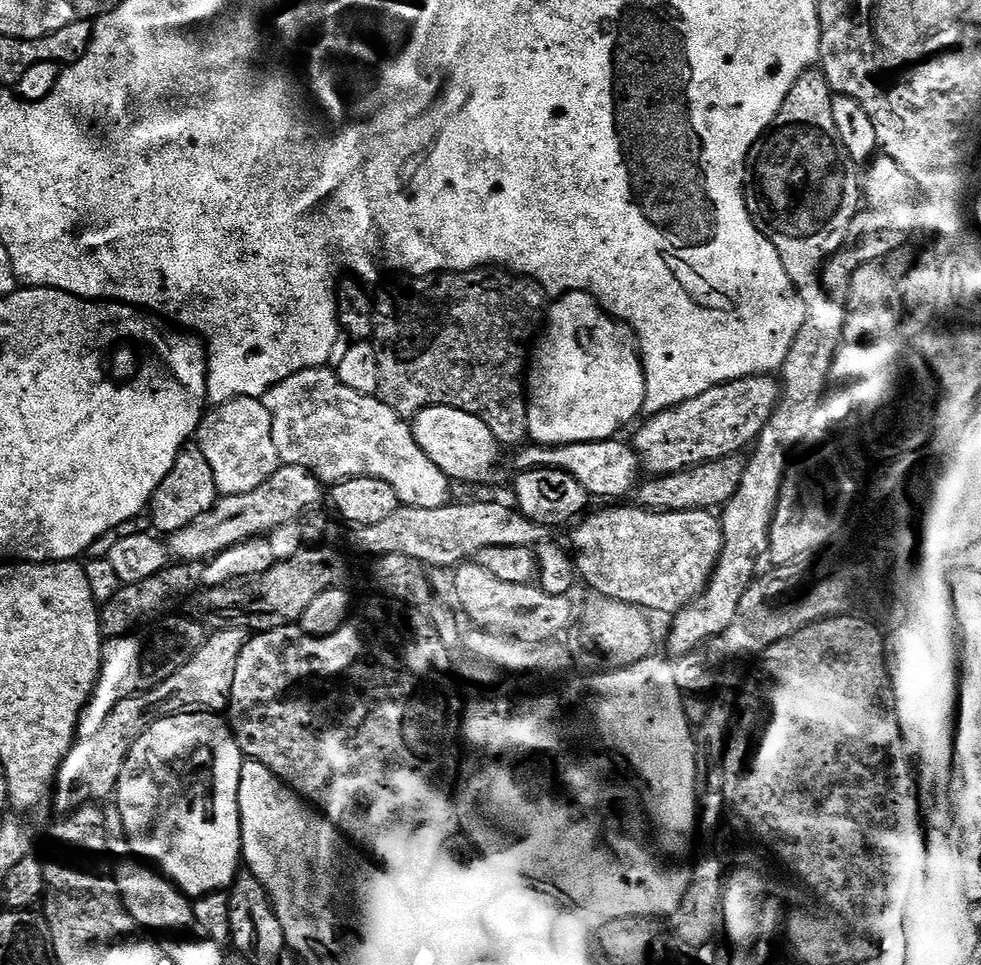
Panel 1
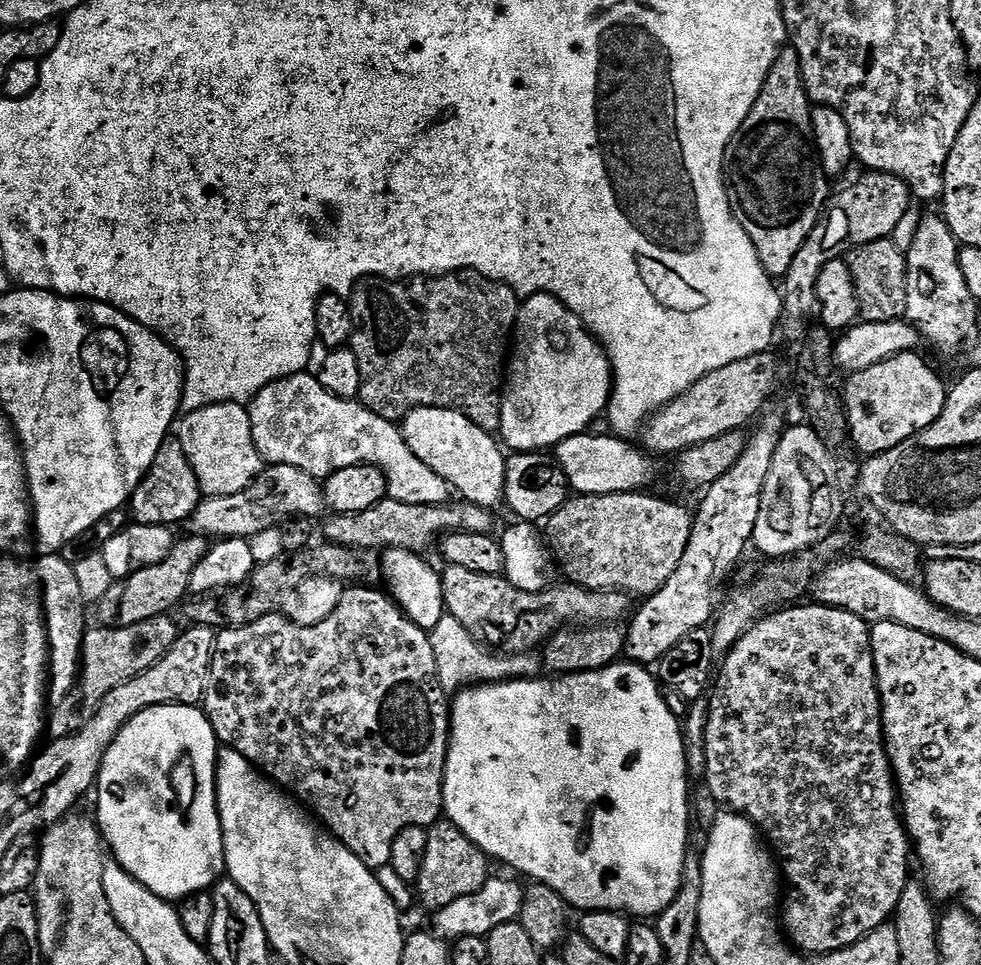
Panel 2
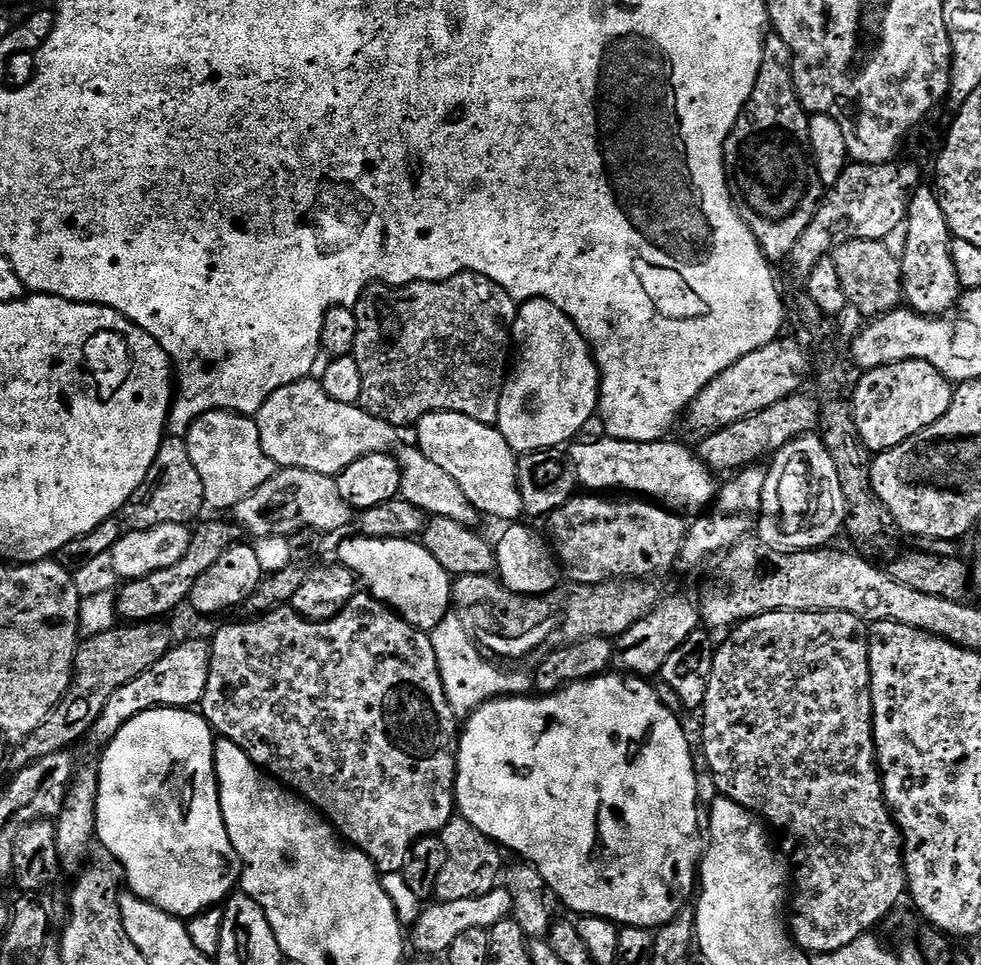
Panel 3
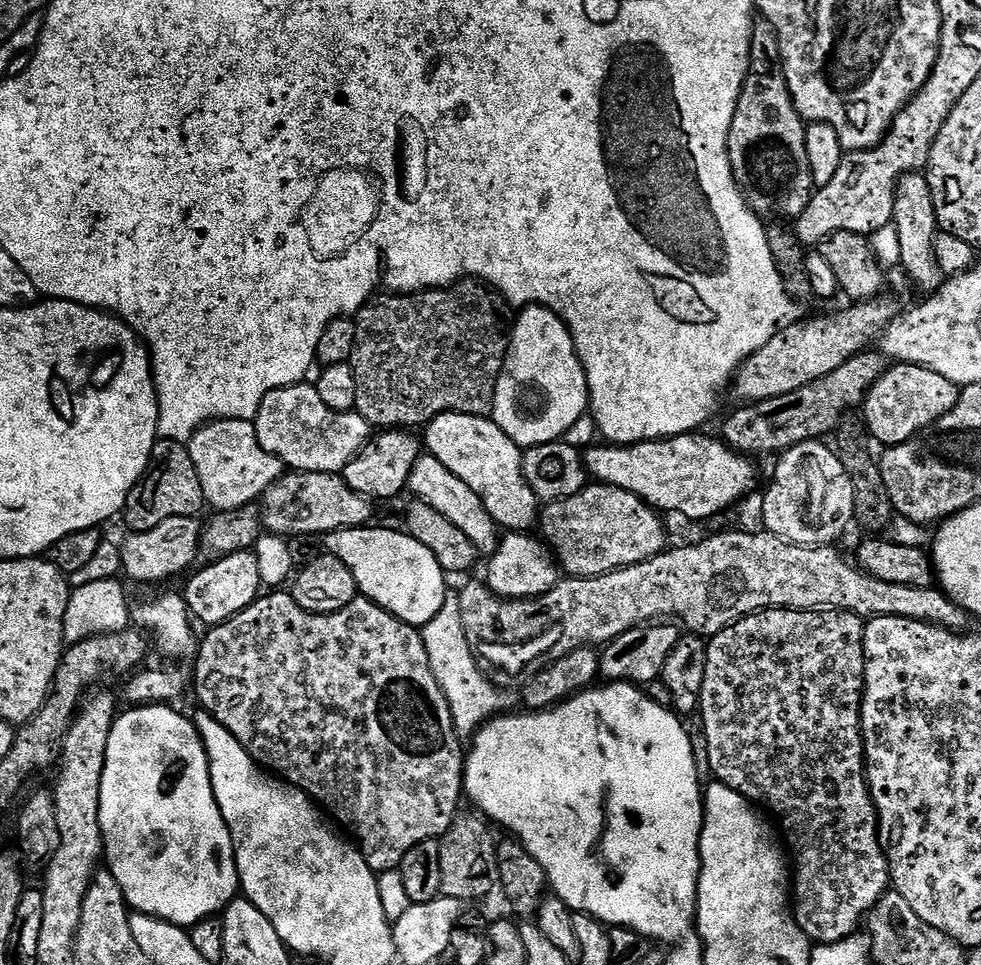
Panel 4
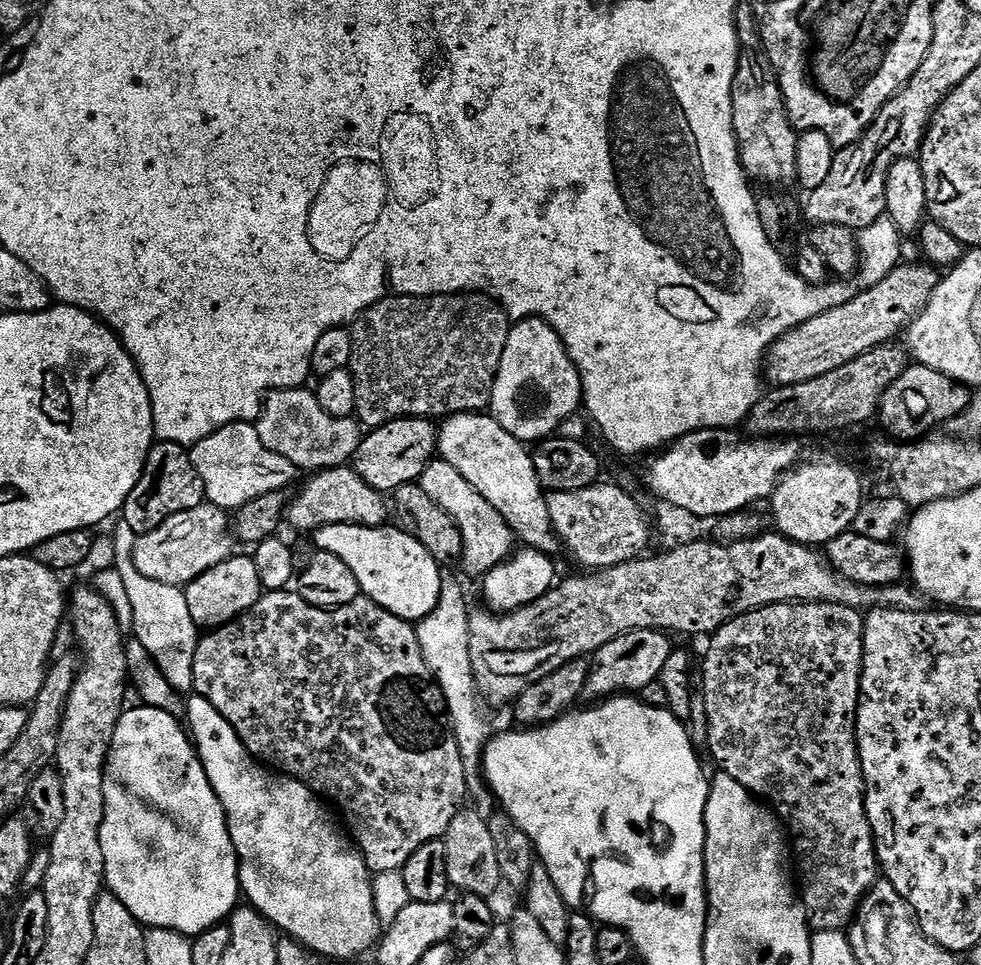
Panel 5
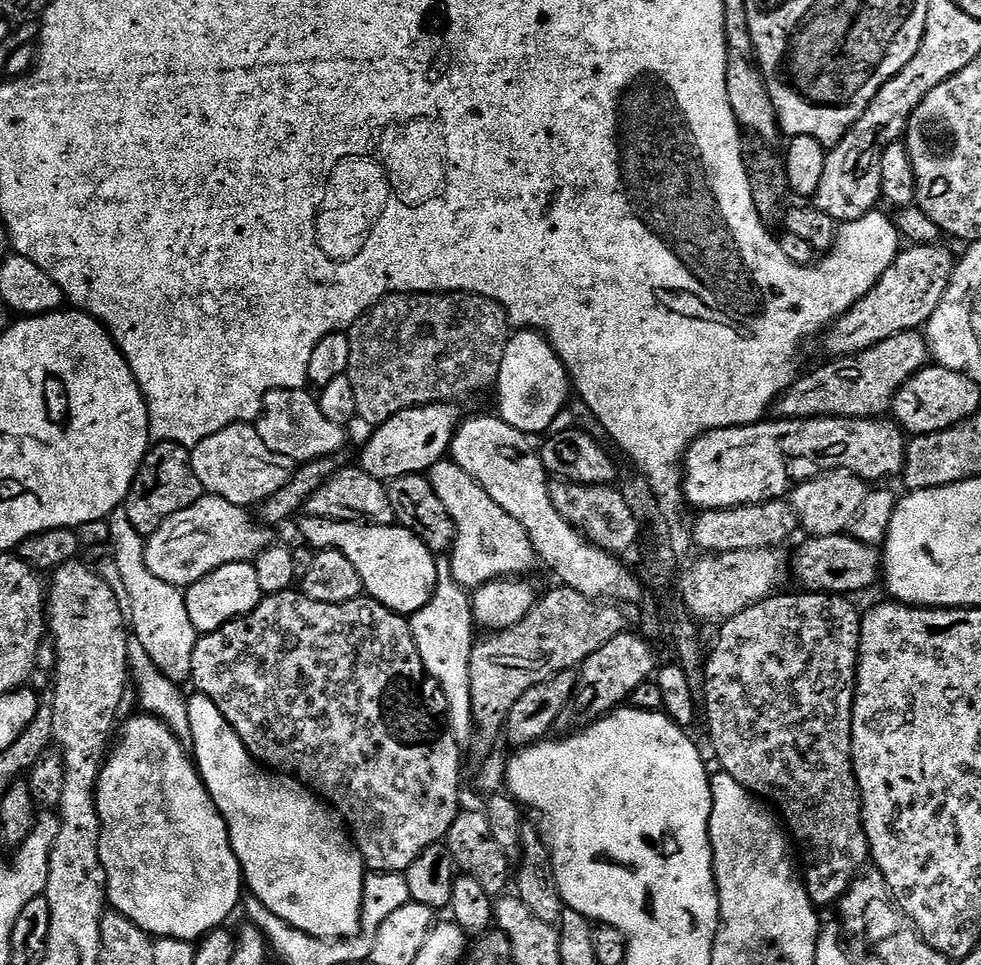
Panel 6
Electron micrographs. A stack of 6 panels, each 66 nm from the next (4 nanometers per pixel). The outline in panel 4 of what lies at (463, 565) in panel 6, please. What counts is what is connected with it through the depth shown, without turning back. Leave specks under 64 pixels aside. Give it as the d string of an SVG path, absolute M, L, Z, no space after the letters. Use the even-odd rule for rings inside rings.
M427 454L421 455L408 479L407 491L413 492L411 495L415 499L434 506L438 514L446 514L446 518L450 518L450 522L454 522L454 526L458 526L458 530L462 530L462 534L466 534L466 538L474 542L477 553L491 554L496 551L498 525L492 521L492 516L486 510L482 498L478 498L478 494L474 494L474 490L470 490L470 486L462 482L462 478L446 470L446 466L438 462L438 458Z

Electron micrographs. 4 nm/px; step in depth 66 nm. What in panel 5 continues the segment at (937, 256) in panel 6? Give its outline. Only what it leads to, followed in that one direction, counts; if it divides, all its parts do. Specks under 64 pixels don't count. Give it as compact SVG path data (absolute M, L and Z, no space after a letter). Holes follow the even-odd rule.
M930 263L897 264L894 271L882 278L882 282L857 291L850 302L802 322L777 340L766 357L767 383L769 380L769 385L781 388L810 382L810 378L822 378L822 374L838 370L838 366L874 350L880 344L895 341L896 335L899 332L901 335L916 316L922 314L941 279L941 273Z

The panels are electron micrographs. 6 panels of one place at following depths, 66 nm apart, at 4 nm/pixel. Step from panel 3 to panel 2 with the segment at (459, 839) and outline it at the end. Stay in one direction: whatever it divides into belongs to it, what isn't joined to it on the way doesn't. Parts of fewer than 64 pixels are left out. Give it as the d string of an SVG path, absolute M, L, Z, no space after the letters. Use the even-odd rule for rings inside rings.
M440 822L431 829L428 837L428 849L424 854L426 866L420 880L420 896L431 910L439 910L466 898L470 894L483 890L490 879L488 873L489 857L468 835L451 822Z

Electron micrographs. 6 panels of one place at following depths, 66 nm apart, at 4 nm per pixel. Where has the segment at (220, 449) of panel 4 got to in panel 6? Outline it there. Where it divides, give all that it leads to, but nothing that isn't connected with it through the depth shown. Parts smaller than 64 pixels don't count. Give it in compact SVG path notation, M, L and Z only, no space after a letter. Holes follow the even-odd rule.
M251 423L231 424L226 430L218 430L218 434L198 442L191 453L194 474L198 474L205 493L226 498L226 502L234 502L240 508L259 506L270 494L278 494L298 467L297 461L274 454Z

